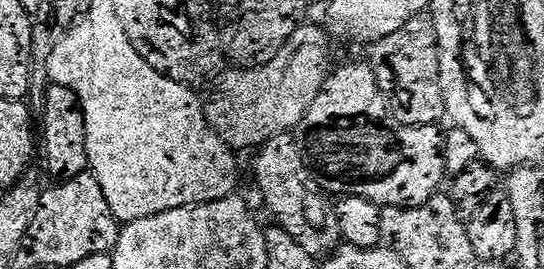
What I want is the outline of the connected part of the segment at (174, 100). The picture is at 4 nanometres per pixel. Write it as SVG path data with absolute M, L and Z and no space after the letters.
M113 17L110 23L106 23L104 27L93 25L93 29L89 32L72 33L68 40L64 40L64 46L59 47L59 52L56 52L53 57L47 58L49 67L45 70L46 77L51 78L50 82L54 86L69 89L79 102L79 109L83 113L81 134L83 134L83 147L87 150L88 165L86 166L100 183L103 199L108 203L110 218L115 221L120 219L120 224L126 225L138 219L148 219L150 215L160 215L166 211L172 211L178 207L194 207L200 203L214 203L216 199L228 198L234 192L231 190L235 187L235 159L233 157L235 155L232 148L226 146L207 123L203 115L204 104L201 102L200 96L198 99L194 95L196 92L190 86L170 80L169 77L163 76L156 69L151 68L138 55L137 49L133 47L125 34L113 31L119 24L119 19Z

